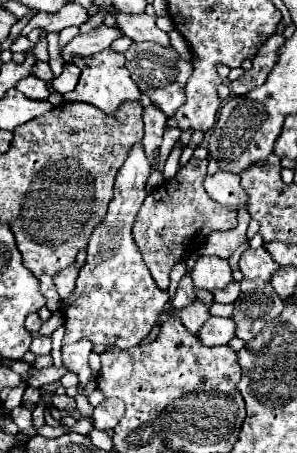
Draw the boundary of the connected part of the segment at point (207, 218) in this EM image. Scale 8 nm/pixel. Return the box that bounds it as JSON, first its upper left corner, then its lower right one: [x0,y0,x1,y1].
[133,157,237,289]

